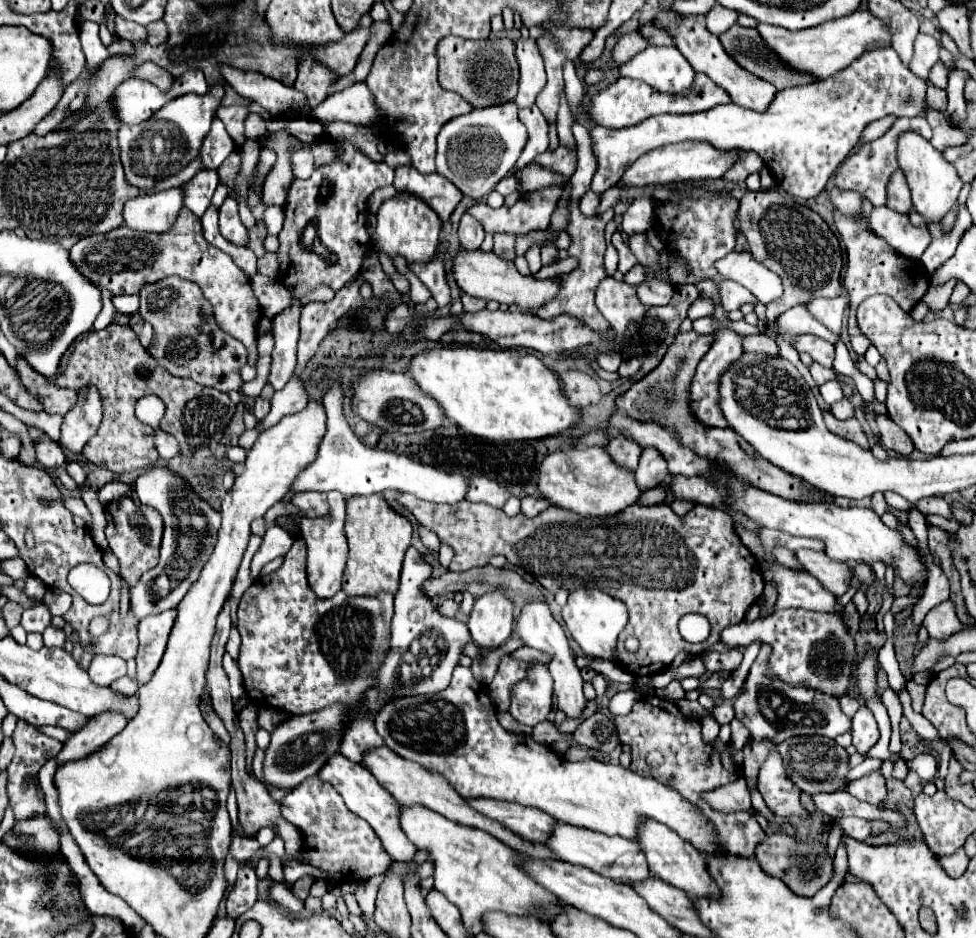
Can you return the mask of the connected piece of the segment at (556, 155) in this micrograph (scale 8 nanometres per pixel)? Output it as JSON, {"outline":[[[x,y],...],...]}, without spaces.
{"outline":[[[561,145],[559,151],[545,151],[533,163],[539,163],[539,165],[553,169],[553,171],[559,171],[566,184],[575,173],[575,147],[569,149],[569,147]]]}

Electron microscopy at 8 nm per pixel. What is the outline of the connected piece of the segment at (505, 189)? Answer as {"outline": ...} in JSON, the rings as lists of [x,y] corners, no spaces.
{"outline":[[[507,175],[507,179],[503,179],[497,187],[495,187],[495,191],[499,191],[503,197],[507,197],[511,191],[515,191],[517,189],[517,179],[515,179],[515,175]]]}

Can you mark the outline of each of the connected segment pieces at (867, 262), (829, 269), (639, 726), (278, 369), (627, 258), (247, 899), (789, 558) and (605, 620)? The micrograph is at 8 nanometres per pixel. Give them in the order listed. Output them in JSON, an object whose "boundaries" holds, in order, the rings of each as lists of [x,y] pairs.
{"boundaries":[[[[835,211],[835,225],[837,231],[847,247],[847,273],[843,279],[843,287],[851,297],[851,305],[849,305],[849,341],[853,351],[863,357],[865,351],[869,349],[871,341],[859,331],[857,327],[857,319],[855,319],[855,311],[859,307],[861,301],[865,301],[871,295],[889,295],[895,299],[895,303],[903,309],[903,311],[911,311],[915,307],[915,303],[921,301],[921,297],[925,295],[927,287],[929,287],[929,277],[921,265],[921,261],[915,259],[907,259],[897,255],[887,243],[883,243],[881,237],[873,235],[871,231],[867,231],[867,227],[861,221],[843,217],[841,213]]],[[[771,189],[769,193],[747,193],[741,199],[737,217],[739,231],[743,231],[747,239],[747,251],[783,281],[783,295],[767,305],[767,321],[779,319],[795,305],[811,303],[811,299],[841,295],[841,245],[835,233],[815,211],[805,205],[797,205],[791,197]]],[[[651,695],[639,699],[631,713],[615,717],[615,725],[619,729],[621,743],[631,747],[633,761],[629,769],[637,775],[653,777],[677,789],[691,803],[707,805],[701,797],[703,791],[713,791],[715,787],[727,785],[741,775],[739,765],[735,765],[731,759],[729,745],[723,745],[721,741],[703,743],[701,721],[683,715],[675,703],[669,703],[661,697]]],[[[293,305],[273,319],[273,363],[269,373],[269,385],[279,391],[285,387],[297,365],[297,341],[299,341],[299,313],[301,307]]],[[[616,231],[612,238],[611,243],[617,249],[619,255],[618,262],[618,270],[625,275],[635,263],[637,263],[637,259],[635,259],[635,255],[631,253],[631,249],[629,249],[629,245],[625,243],[622,239],[621,232]]],[[[251,861],[239,863],[239,875],[235,885],[227,893],[227,913],[237,919],[257,901],[257,875]]],[[[775,547],[775,549],[773,549],[773,555],[775,555],[775,559],[777,559],[779,563],[783,563],[785,567],[795,567],[795,571],[797,571],[797,569],[803,571],[803,567],[801,567],[799,561],[795,559],[795,553],[793,553],[793,551],[789,551],[789,549],[785,549],[785,547]]],[[[595,589],[573,591],[569,593],[567,605],[563,607],[563,621],[587,657],[603,657],[607,661],[615,661],[615,643],[627,625],[627,607],[619,599]]]]}

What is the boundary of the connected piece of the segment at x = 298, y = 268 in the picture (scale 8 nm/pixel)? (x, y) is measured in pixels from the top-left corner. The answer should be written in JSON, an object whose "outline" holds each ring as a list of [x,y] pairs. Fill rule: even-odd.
{"outline":[[[349,141],[334,142],[343,150],[341,159],[317,167],[305,181],[293,181],[285,205],[285,225],[279,233],[281,247],[277,251],[281,273],[279,279],[295,299],[307,295],[319,283],[339,291],[361,271],[363,257],[371,253],[371,237],[367,231],[367,199],[377,187],[393,183],[393,169],[389,165],[373,163]],[[307,225],[315,225],[317,241],[323,253],[307,249],[301,243]]]}

